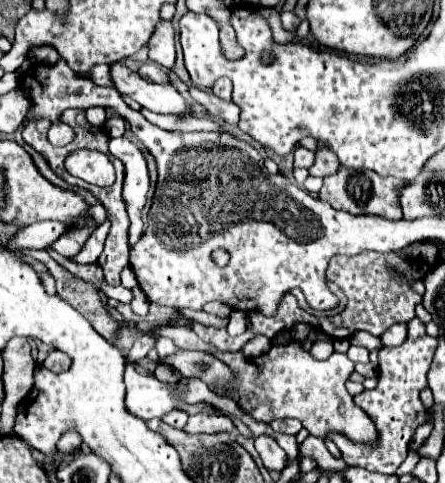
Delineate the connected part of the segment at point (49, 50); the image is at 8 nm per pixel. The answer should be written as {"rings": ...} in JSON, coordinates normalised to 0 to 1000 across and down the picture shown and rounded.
{"rings":[[[119,97],[72,99],[63,108],[63,118],[67,118],[79,128],[108,130],[108,133],[124,133],[135,122],[130,108]]]}

